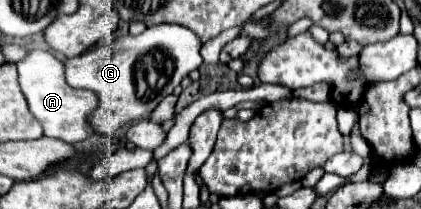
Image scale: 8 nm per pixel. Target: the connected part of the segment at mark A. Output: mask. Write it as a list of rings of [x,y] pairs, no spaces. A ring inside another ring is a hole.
[[[32,50],[16,66],[18,66],[20,88],[28,100],[30,112],[42,124],[44,136],[74,144],[74,142],[86,140],[92,134],[90,118],[94,114],[94,108],[98,108],[100,104],[98,96],[92,90],[70,88],[68,82],[64,80],[64,64],[60,60],[56,60],[50,52]]]

